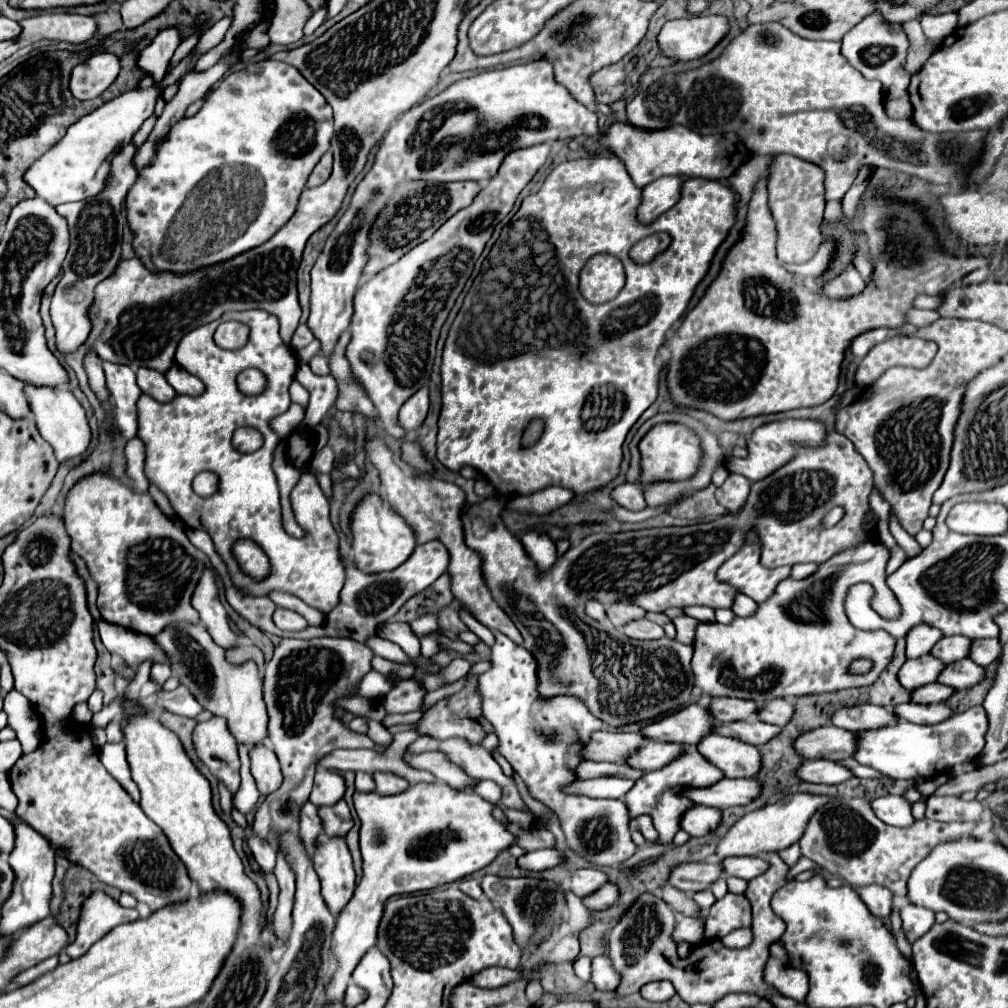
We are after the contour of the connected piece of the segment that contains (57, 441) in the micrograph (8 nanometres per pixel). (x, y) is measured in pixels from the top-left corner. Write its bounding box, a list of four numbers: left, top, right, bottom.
[24,384,90,462]

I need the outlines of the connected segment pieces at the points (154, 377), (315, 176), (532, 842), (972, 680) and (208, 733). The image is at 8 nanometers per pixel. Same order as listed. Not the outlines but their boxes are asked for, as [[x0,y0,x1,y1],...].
[[136,368,176,404],[306,152,332,188],[508,824,556,850],[938,658,986,690],[192,716,240,794]]

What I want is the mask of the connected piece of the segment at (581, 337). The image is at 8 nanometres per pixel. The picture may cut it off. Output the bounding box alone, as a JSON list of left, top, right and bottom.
[436,156,736,496]

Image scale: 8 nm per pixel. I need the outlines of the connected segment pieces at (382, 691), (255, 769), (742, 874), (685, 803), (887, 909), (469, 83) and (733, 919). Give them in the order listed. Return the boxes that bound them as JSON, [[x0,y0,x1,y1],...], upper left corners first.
[[358,670,392,700],[248,744,282,796],[722,856,768,880],[626,746,724,842],[856,886,892,916],[308,58,598,376],[704,894,752,940]]

